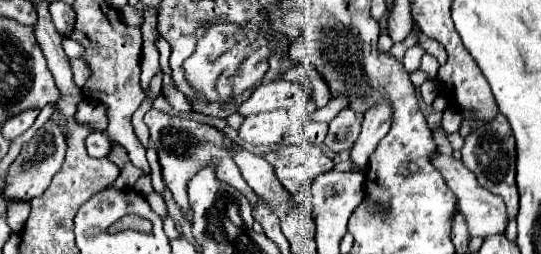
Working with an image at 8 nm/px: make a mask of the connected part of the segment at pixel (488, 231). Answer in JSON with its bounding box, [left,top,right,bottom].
[431,152,507,236]

